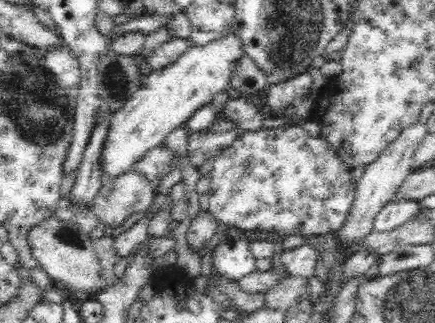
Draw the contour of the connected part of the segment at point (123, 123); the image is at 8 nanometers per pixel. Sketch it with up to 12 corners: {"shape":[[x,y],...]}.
{"shape":[[237,32],[190,45],[113,113],[104,174],[127,173],[230,91]]}

